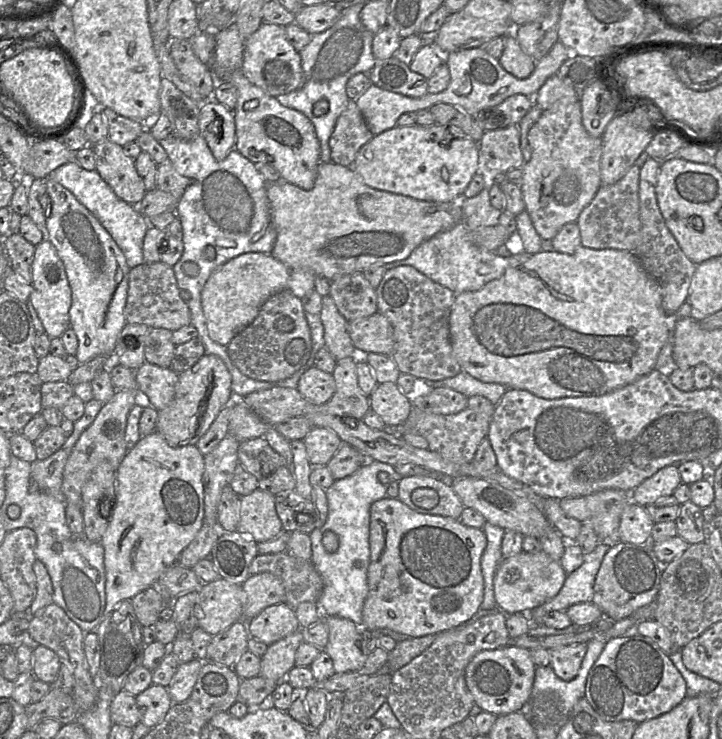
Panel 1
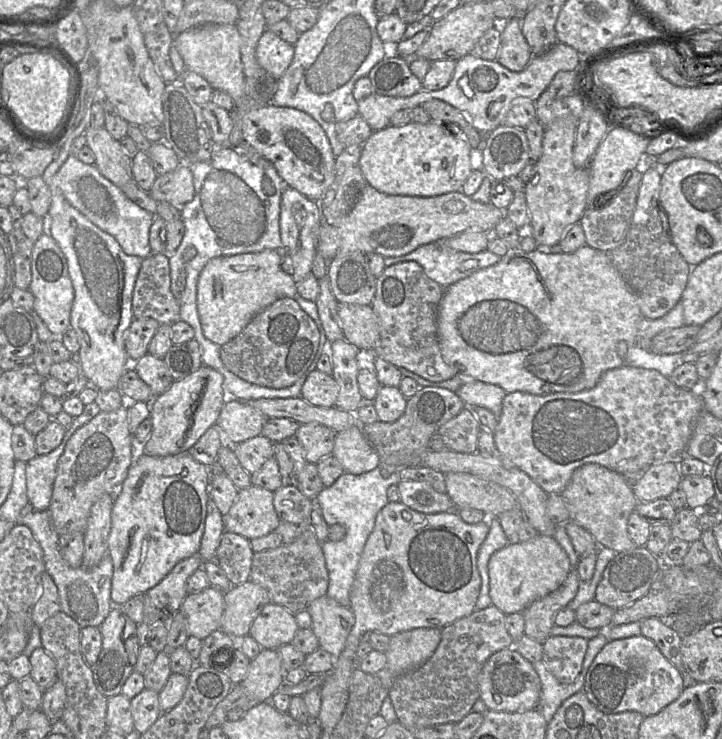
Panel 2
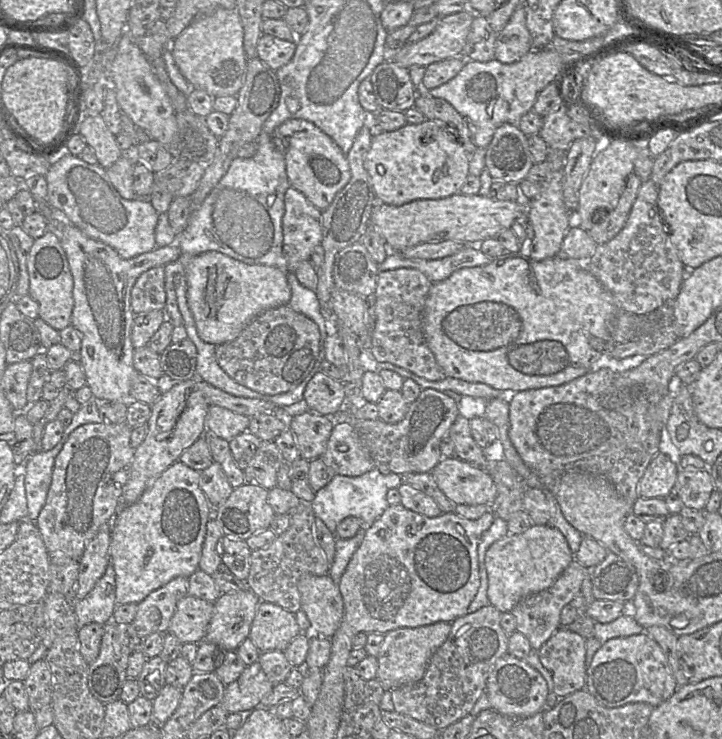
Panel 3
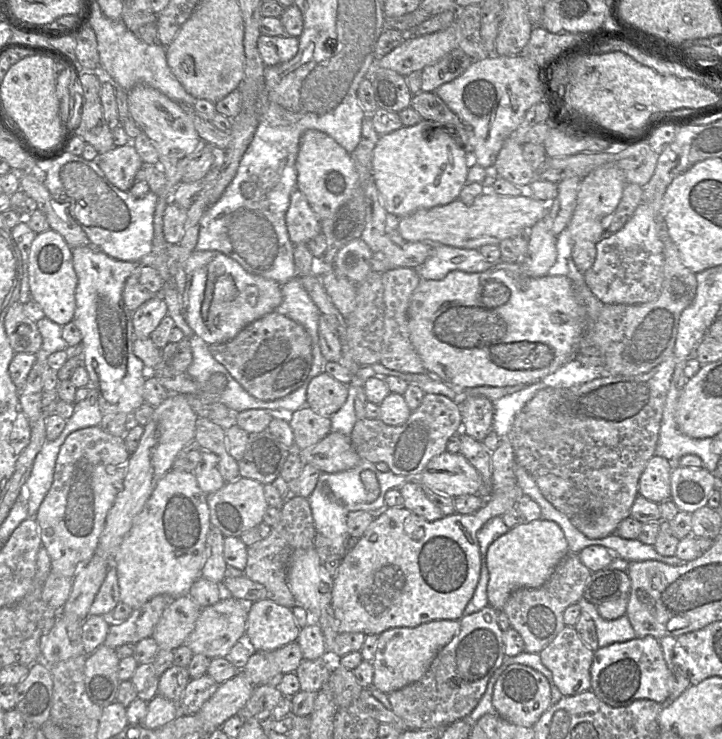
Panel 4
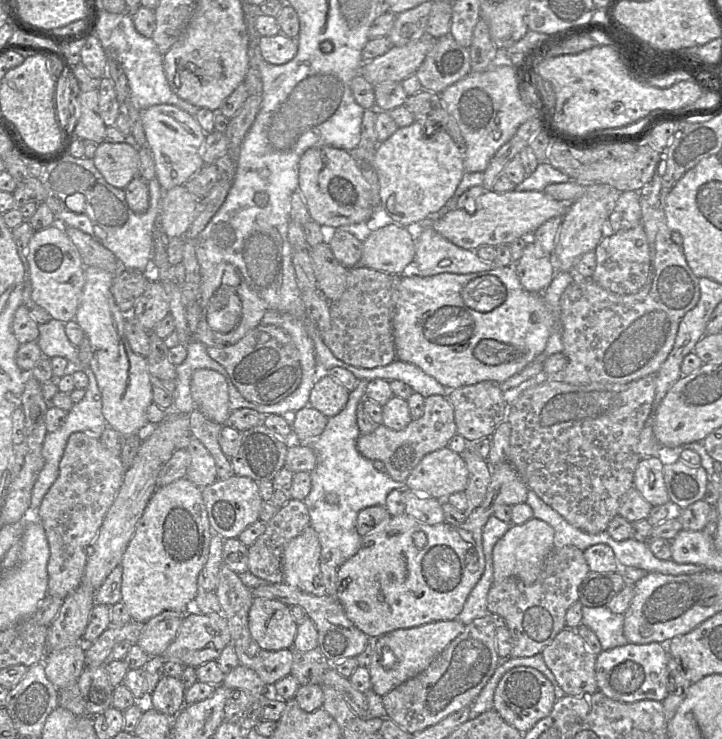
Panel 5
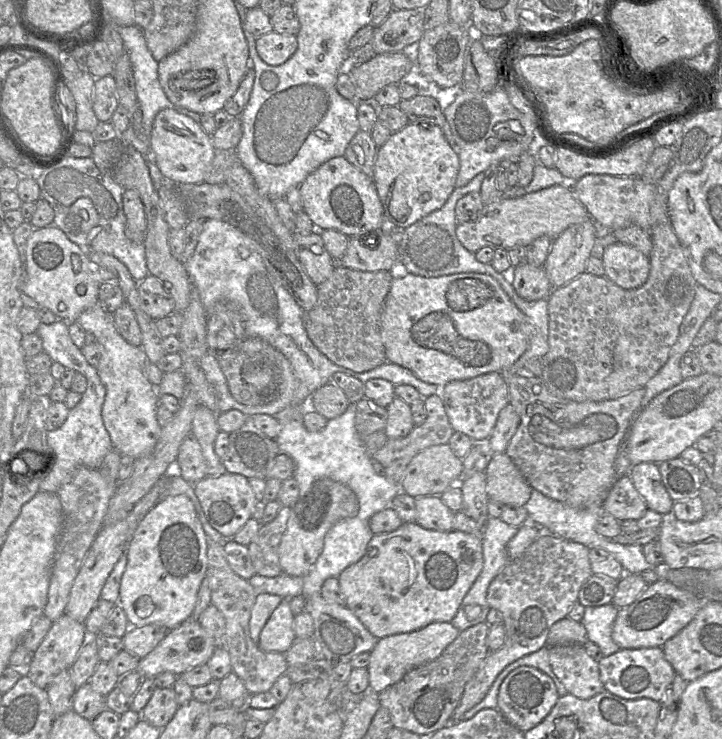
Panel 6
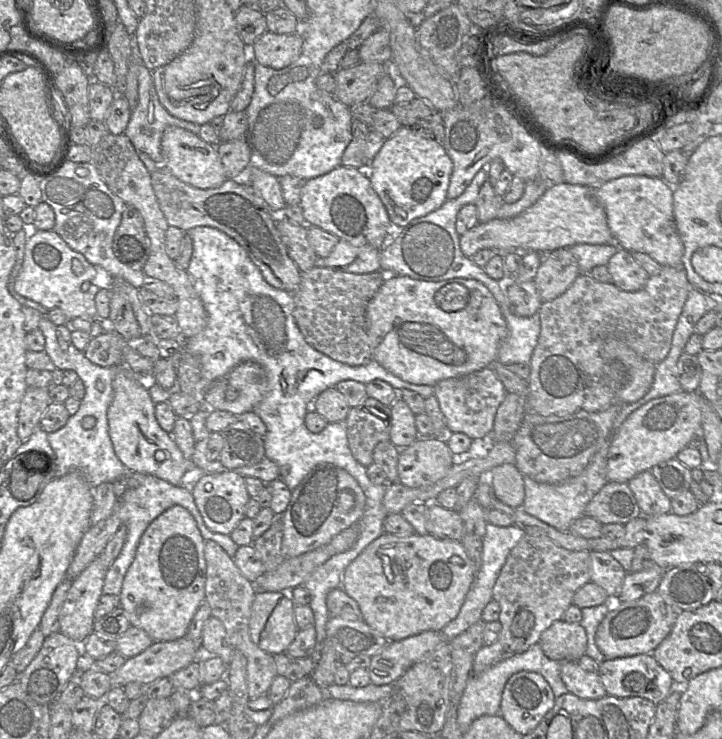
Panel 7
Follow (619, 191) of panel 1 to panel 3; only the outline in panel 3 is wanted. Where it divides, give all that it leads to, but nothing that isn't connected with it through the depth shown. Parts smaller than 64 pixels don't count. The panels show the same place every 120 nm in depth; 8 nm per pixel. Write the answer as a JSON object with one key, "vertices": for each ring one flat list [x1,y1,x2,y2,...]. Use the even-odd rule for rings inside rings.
{"vertices":[[631,173,615,209,609,211,603,221,594,224,588,231,598,245,609,242,624,228,641,185,641,178]]}

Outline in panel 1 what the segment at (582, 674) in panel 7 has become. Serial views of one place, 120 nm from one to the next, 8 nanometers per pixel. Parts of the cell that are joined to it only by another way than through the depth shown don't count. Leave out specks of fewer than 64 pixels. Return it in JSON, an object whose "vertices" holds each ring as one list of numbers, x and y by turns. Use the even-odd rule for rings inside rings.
{"vertices":[[574,643,567,646,547,649,550,654,550,667,564,681,574,679,587,651,587,643]]}

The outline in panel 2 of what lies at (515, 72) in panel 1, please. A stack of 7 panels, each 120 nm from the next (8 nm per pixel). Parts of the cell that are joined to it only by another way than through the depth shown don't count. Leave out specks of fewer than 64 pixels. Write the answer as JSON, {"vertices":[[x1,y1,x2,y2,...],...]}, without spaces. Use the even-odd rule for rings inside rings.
{"vertices":[[521,16,499,23,501,43,496,61,511,71,521,72,534,56,521,30]]}

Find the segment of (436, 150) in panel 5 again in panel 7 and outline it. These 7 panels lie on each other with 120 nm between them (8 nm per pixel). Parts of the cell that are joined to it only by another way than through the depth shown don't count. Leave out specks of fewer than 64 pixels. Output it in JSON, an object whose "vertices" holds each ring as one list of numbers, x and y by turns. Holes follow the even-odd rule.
{"vertices":[[402,126,385,140,365,171,390,221,405,227,413,219,440,208,447,200,453,162,429,130]]}

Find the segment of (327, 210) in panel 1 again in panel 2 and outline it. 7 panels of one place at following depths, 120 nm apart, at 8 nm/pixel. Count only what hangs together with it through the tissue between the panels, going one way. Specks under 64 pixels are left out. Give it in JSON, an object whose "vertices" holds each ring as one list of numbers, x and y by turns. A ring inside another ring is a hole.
{"vertices":[[367,184,360,199,338,227,322,221,317,246,324,259,331,261,339,253,379,254,384,258,409,254,430,243,441,242,465,231,493,232,505,216,505,210,491,203,480,203,461,191,440,196,387,195]]}

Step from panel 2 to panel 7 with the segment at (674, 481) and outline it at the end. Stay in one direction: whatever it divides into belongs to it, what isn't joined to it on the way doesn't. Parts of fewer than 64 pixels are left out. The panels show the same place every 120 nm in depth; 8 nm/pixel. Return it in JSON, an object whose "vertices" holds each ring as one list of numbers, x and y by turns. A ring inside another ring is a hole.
{"vertices":[[650,470,640,472,628,482,643,516,668,514,671,499,662,491]]}

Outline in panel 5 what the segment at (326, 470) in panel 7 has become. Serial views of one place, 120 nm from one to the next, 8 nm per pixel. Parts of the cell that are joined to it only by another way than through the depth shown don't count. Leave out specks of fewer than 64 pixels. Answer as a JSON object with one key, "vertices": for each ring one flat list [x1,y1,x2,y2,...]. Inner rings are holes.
{"vertices":[[309,525,284,549,283,582,314,596,327,595,320,573,320,555,318,535]]}

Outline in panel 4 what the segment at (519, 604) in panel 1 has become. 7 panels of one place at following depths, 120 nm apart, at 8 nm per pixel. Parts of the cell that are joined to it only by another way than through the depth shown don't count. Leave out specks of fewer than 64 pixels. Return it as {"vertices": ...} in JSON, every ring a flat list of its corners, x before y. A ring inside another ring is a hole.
{"vertices":[[538,519,509,529,487,550,488,606,502,611,507,599,515,590,541,587,549,580,556,566,568,553,569,548,564,532,554,521]]}

